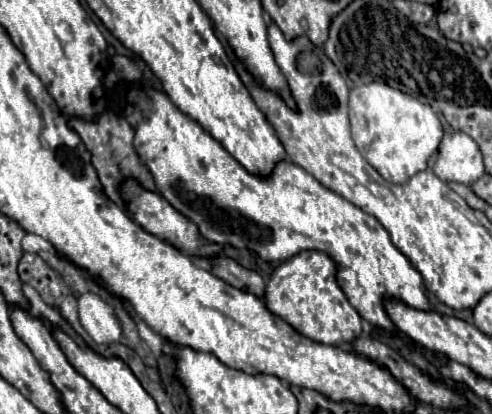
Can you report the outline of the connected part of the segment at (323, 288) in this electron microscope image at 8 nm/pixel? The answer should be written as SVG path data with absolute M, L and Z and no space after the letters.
M300 251L298 255L294 255L292 259L284 261L282 265L276 267L276 271L272 273L268 285L266 285L266 307L278 315L280 319L288 321L298 333L310 337L312 341L318 343L326 343L326 345L344 345L344 343L352 343L356 337L360 337L362 333L362 317L360 313L350 305L350 301L346 299L344 291L340 289L338 281L336 281L336 273L338 267L332 261L330 255L326 255L324 251Z

